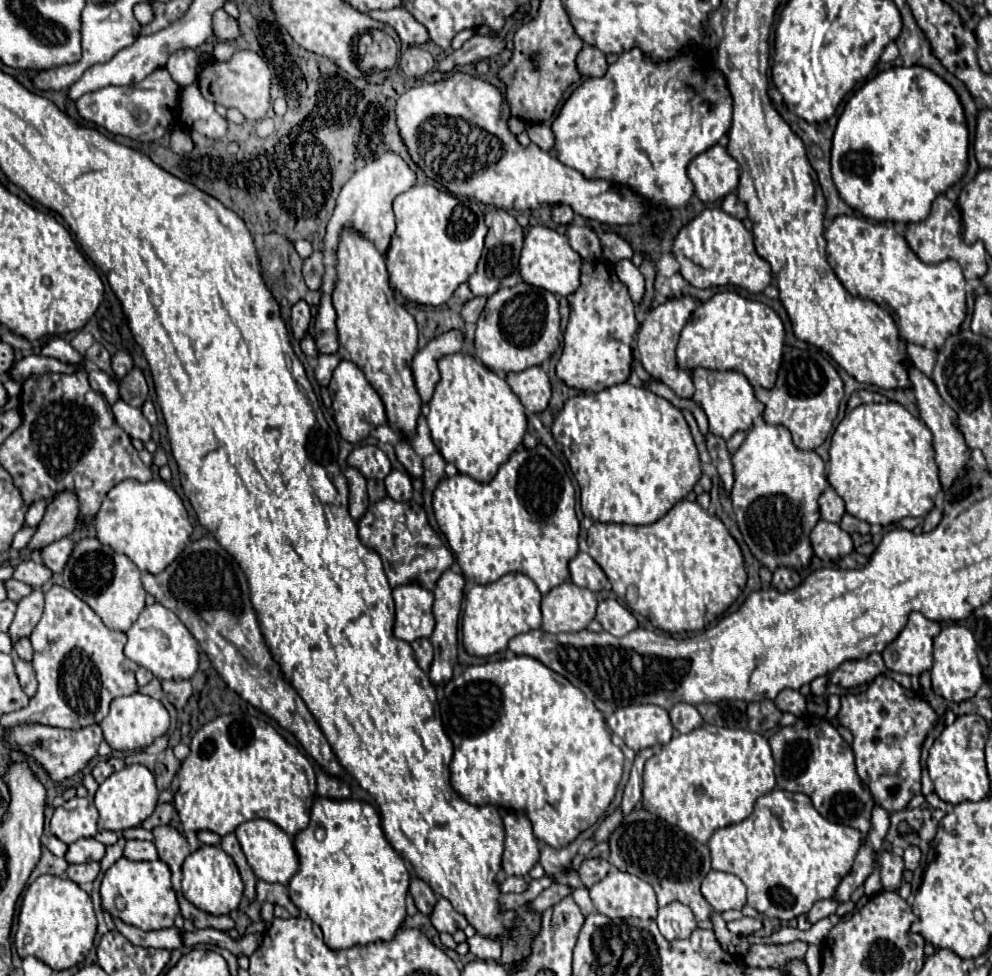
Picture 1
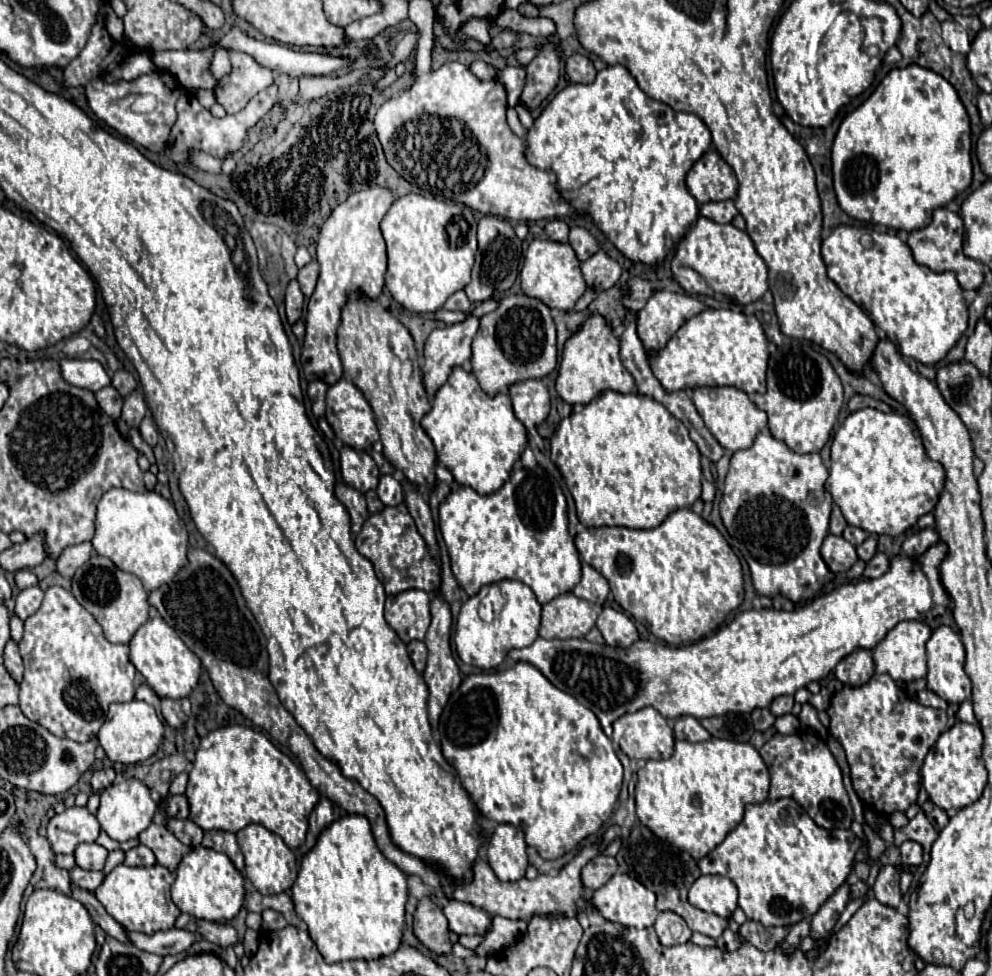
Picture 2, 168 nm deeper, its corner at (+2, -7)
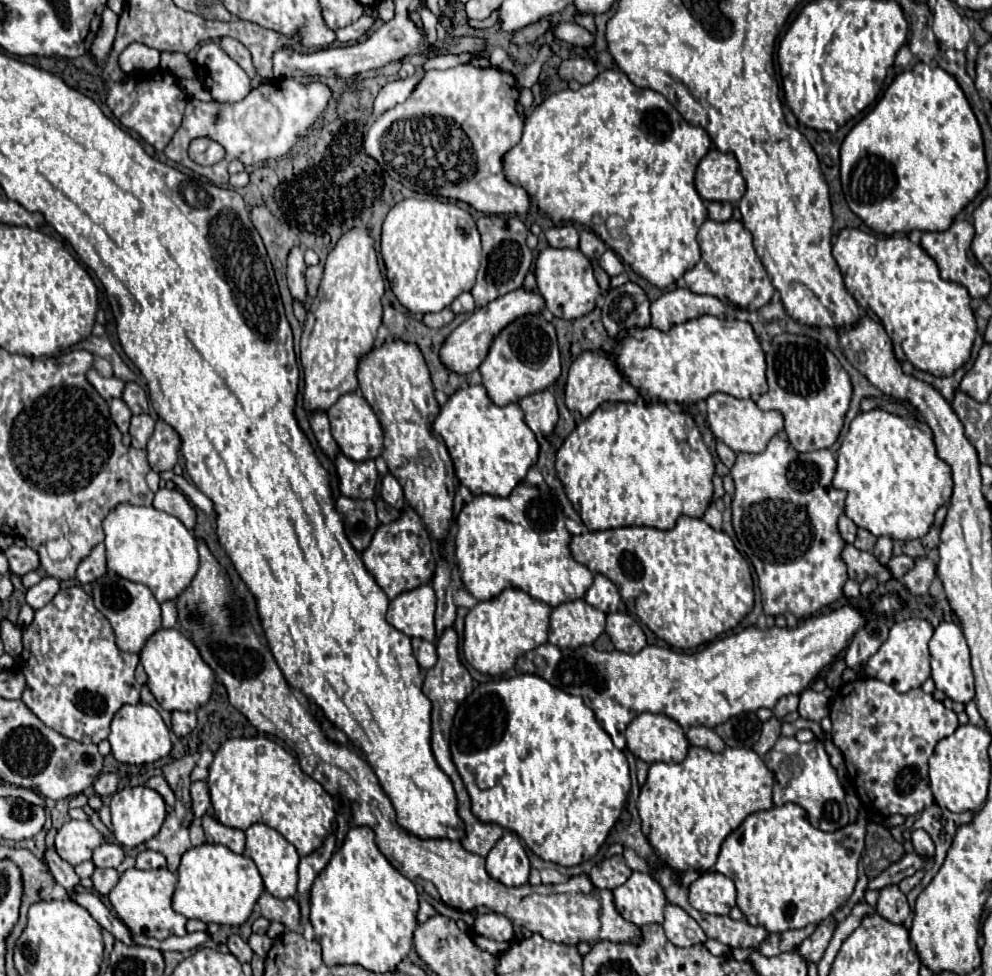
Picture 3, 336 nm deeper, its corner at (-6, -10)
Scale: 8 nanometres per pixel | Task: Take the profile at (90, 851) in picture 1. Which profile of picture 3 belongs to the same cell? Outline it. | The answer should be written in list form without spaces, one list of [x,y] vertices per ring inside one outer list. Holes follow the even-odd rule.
[[[102,843],[100,847],[94,849],[94,865],[98,869],[104,869],[104,867],[118,867],[124,859],[124,851],[120,845],[114,845],[114,843]]]

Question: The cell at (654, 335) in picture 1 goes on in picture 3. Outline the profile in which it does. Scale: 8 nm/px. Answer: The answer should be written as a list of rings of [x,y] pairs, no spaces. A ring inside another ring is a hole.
[[[674,289],[660,295],[652,305],[652,325],[660,331],[668,331],[676,323],[696,319],[704,313],[718,319],[726,317],[726,303],[712,295],[698,295],[690,289]]]

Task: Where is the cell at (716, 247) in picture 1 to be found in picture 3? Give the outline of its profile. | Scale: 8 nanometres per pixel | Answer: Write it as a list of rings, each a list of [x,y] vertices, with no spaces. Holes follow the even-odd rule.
[[[704,221],[704,225],[698,231],[698,243],[702,249],[702,257],[694,265],[694,269],[684,273],[684,283],[690,291],[726,297],[730,303],[748,311],[756,311],[772,299],[774,287],[770,283],[770,277],[754,251],[750,231],[740,221]],[[708,269],[712,275],[708,275]]]

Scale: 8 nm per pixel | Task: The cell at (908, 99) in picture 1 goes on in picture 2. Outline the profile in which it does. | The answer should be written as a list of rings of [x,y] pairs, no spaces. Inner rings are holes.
[[[918,64],[894,68],[878,88],[842,120],[836,132],[832,172],[838,204],[848,216],[860,222],[882,224],[906,232],[920,230],[930,222],[936,208],[946,206],[956,194],[970,186],[970,148],[970,120],[952,84]]]

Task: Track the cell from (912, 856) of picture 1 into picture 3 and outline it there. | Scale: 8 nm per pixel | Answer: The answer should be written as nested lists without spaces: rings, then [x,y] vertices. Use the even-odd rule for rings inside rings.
[[[916,829],[912,833],[912,845],[918,855],[926,855],[926,857],[934,855],[934,841],[930,839],[930,835],[924,829]]]

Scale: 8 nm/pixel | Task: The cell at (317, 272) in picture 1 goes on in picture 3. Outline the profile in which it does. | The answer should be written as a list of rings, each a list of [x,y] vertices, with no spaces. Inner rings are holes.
[[[314,265],[306,269],[306,285],[308,285],[308,297],[316,297],[318,285],[322,279],[322,265]]]

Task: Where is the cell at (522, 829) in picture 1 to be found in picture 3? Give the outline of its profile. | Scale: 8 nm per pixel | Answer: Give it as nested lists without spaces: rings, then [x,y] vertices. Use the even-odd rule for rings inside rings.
[[[506,831],[502,839],[490,849],[486,857],[486,871],[492,879],[504,885],[524,885],[528,883],[530,861],[526,857],[526,849],[518,835]]]

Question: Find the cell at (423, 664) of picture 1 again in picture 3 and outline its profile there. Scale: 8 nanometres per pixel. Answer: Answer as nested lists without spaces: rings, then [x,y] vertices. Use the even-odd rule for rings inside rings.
[[[412,639],[412,649],[414,649],[414,657],[420,665],[420,669],[430,669],[436,663],[436,645],[424,639]]]

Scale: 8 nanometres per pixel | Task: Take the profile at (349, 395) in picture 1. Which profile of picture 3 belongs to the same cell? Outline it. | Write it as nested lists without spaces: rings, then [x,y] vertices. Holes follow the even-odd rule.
[[[346,393],[342,395],[328,411],[326,411],[328,419],[330,419],[330,429],[332,429],[332,437],[338,443],[340,451],[352,459],[352,461],[366,461],[366,459],[376,459],[384,445],[382,445],[382,427],[374,415],[374,411],[370,409],[370,405],[366,403],[366,399],[360,393]]]

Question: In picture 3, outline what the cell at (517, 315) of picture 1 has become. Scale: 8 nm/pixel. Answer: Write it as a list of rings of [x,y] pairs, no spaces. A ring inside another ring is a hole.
[[[526,315],[510,323],[494,339],[486,359],[480,365],[480,373],[488,397],[500,407],[518,403],[530,393],[548,389],[560,377],[560,353],[552,323],[548,323],[544,315]]]

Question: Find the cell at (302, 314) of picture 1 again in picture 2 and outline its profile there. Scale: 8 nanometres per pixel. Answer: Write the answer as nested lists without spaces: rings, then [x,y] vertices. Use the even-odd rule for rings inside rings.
[[[290,282],[286,290],[286,316],[290,324],[296,324],[302,316],[302,306],[304,306],[304,296],[298,288],[298,282]]]

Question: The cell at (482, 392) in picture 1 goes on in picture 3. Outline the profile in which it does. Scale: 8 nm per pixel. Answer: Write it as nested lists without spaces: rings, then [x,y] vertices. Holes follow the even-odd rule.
[[[466,385],[458,389],[440,409],[434,431],[448,447],[456,477],[474,495],[508,497],[512,489],[526,479],[528,469],[538,459],[538,441],[526,425],[520,405],[494,405],[486,395],[484,385]]]

